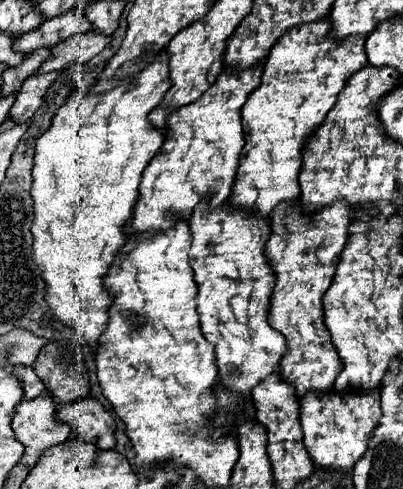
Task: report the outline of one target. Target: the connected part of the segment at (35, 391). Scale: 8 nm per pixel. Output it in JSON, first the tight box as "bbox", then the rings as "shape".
{"bbox":[12,365,46,401],"shape":[[[16,365],[14,369],[12,369],[12,373],[22,381],[22,389],[24,389],[24,399],[26,401],[30,401],[30,399],[36,399],[36,397],[40,397],[44,391],[46,391],[46,387],[44,387],[44,383],[40,381],[40,377],[32,371],[32,367],[24,367],[24,365]]]}

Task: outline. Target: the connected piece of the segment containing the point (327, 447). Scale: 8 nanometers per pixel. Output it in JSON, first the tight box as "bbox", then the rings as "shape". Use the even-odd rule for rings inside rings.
{"bbox":[300,391,380,473],"shape":[[[310,391],[304,395],[304,401],[300,401],[300,423],[304,429],[306,451],[316,469],[350,473],[368,449],[370,437],[376,431],[380,417],[380,393],[340,395],[330,391],[328,395],[316,395]]]}

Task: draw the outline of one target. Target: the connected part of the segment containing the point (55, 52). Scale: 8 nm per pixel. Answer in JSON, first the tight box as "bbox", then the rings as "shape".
{"bbox":[36,31,110,73],"shape":[[[86,31],[80,35],[74,35],[72,39],[66,39],[64,43],[58,43],[52,47],[52,55],[42,63],[42,67],[36,71],[40,73],[50,73],[64,69],[72,63],[86,63],[94,55],[98,55],[106,45],[110,43],[110,37],[100,35],[98,31]]]}

